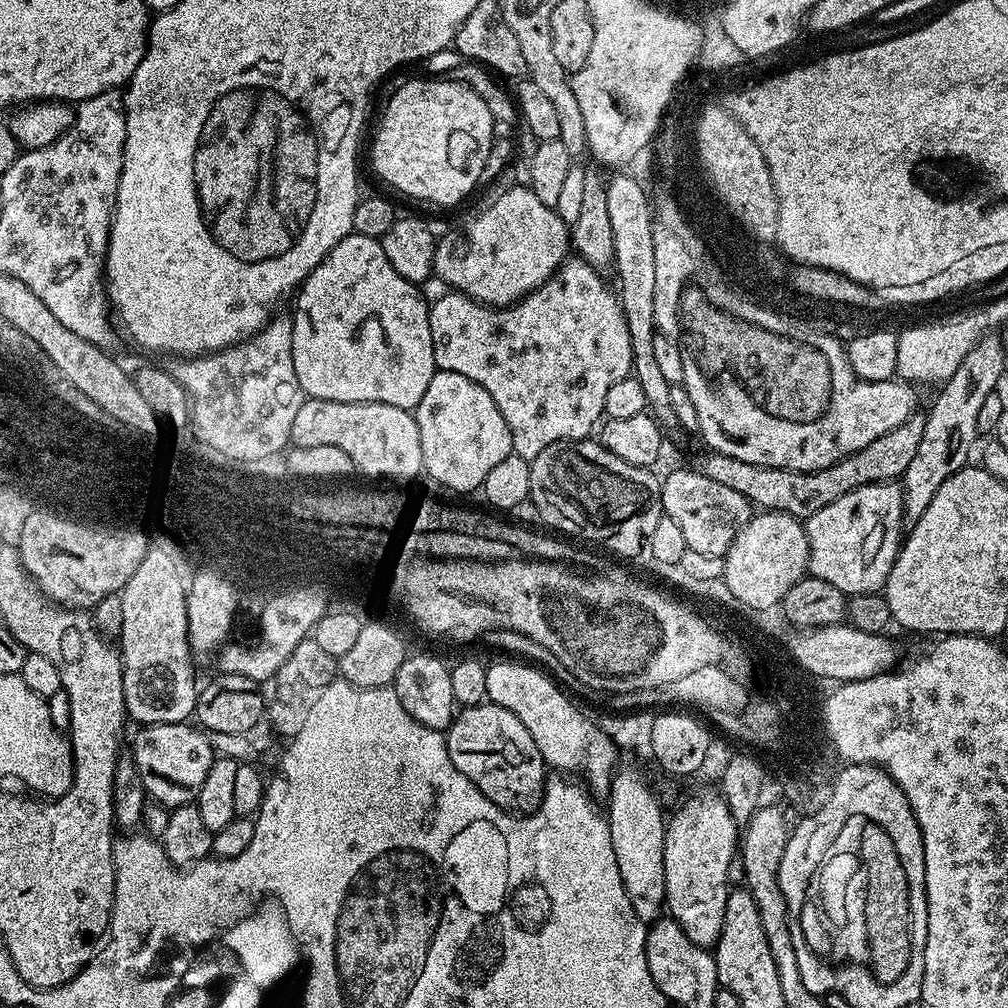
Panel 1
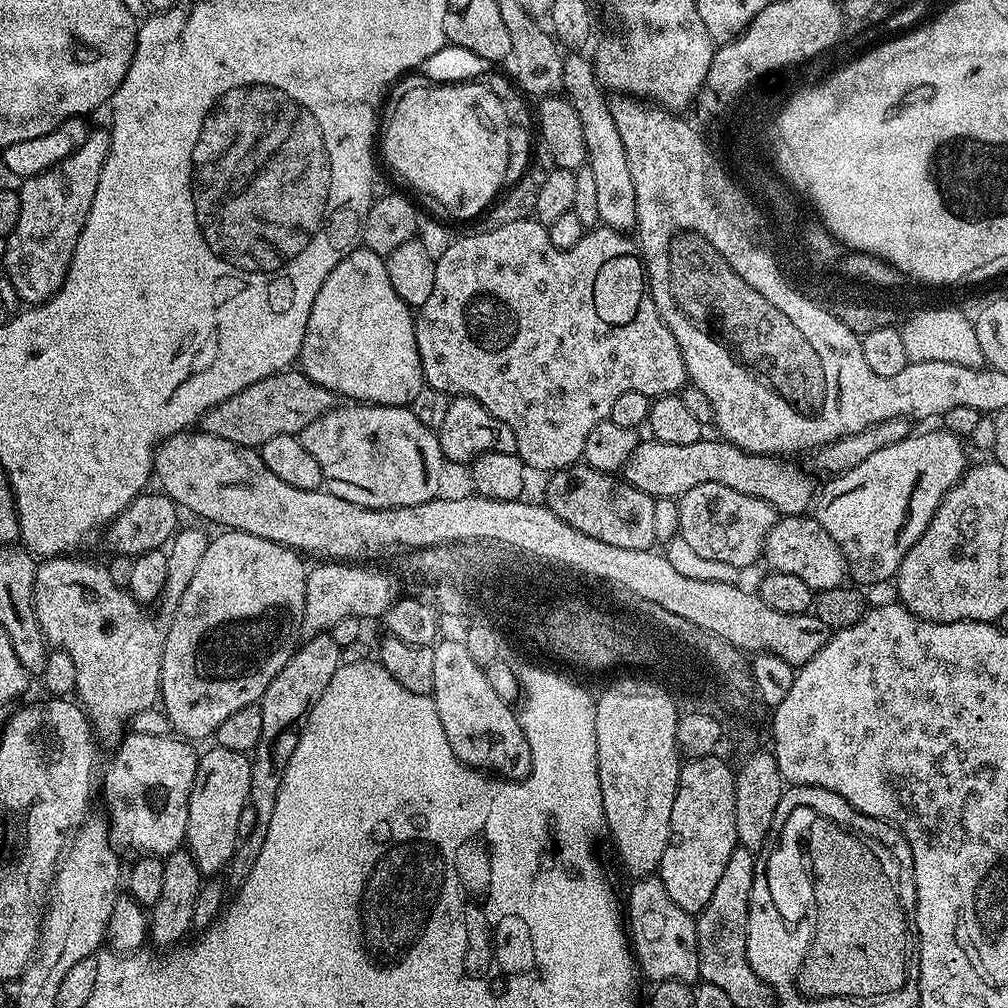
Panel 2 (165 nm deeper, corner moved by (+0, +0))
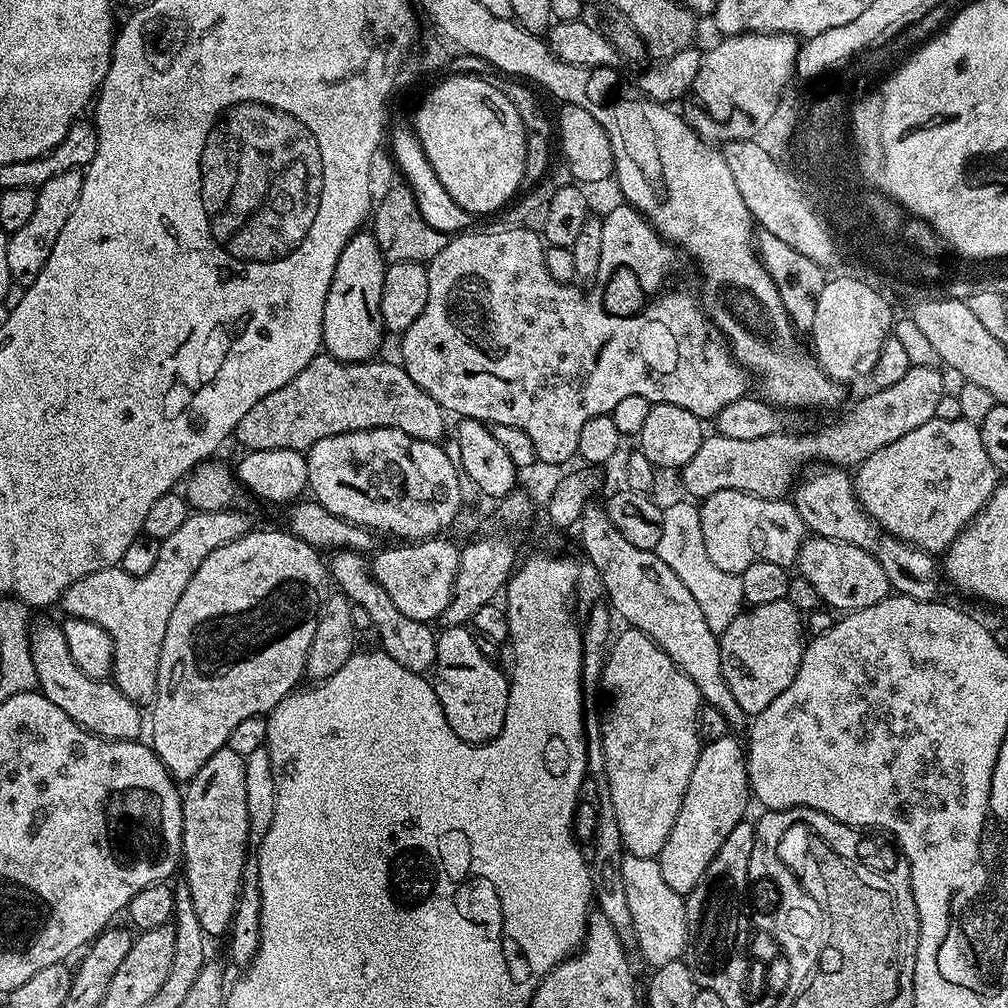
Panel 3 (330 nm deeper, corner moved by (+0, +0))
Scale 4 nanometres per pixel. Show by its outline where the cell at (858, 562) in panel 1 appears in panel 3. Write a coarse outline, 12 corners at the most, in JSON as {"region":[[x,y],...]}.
{"region":[[935,419],[874,450],[856,496],[943,554],[998,473],[977,425]]}

